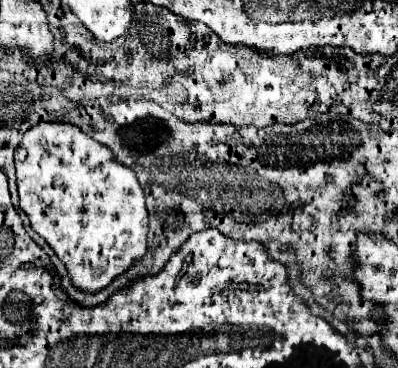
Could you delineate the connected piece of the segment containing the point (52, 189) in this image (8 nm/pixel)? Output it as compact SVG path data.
M38 123L30 127L16 149L16 175L20 209L30 217L32 229L42 235L66 263L72 283L84 291L100 291L136 259L144 257L148 211L136 175L114 161L112 153L72 123Z

